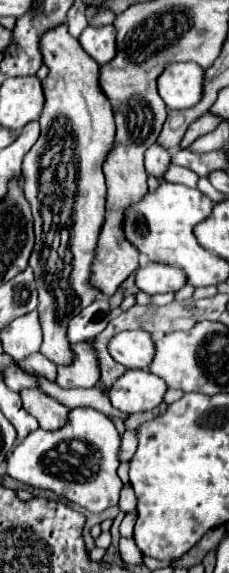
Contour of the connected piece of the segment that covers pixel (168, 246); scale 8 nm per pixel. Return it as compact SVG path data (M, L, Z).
M163 181L155 191L147 191L141 201L131 203L125 209L123 233L125 237L129 237L129 243L137 247L139 253L149 257L149 261L177 265L187 273L189 279L189 271L193 267L193 255L195 255L195 265L211 257L211 253L207 251L203 253L201 245L193 235L193 227L211 213L211 207L213 203L199 189Z

